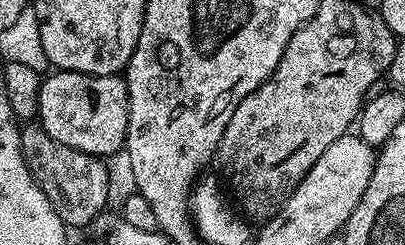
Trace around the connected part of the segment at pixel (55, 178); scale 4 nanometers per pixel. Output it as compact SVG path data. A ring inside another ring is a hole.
M26 125L21 128L22 156L32 177L44 189L48 201L58 211L60 221L67 228L86 227L106 207L110 199L110 171L96 155L60 145L44 133L41 125ZM34 126L34 127L30 127Z

